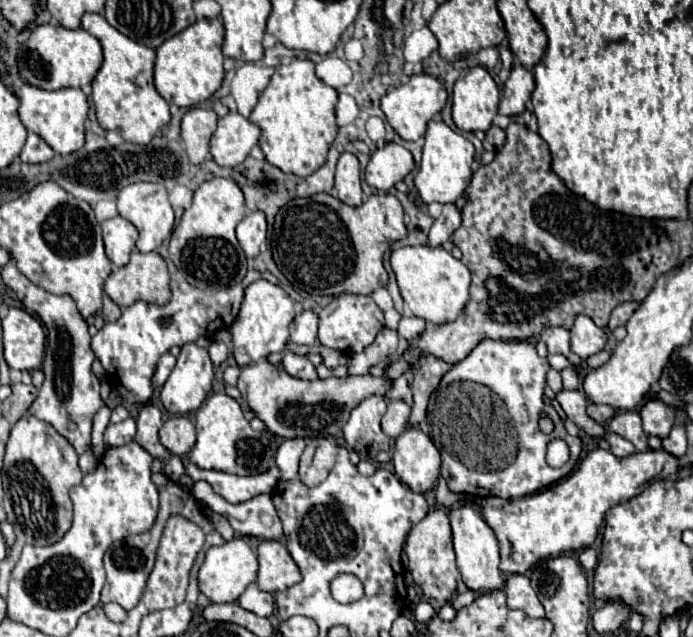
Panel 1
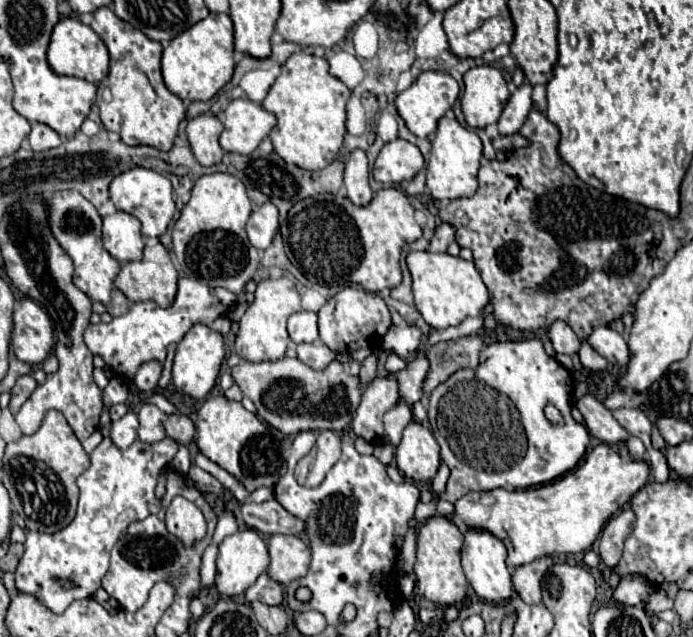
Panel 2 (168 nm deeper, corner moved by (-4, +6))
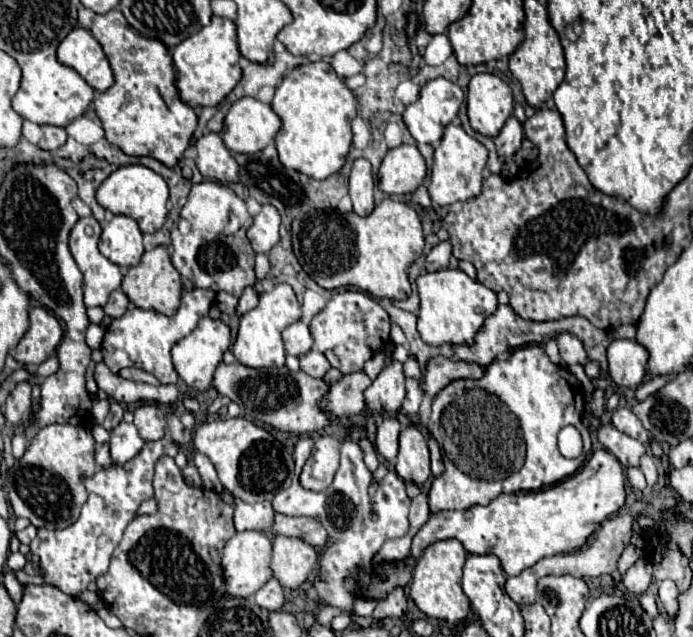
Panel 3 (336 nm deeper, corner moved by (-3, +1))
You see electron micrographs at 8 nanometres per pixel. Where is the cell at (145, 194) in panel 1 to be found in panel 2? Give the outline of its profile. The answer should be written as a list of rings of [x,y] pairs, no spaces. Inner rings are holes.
[[[141,166],[115,176],[113,182],[109,184],[109,196],[117,206],[117,210],[125,210],[141,222],[143,236],[161,236],[167,230],[175,212],[171,182],[163,174]]]

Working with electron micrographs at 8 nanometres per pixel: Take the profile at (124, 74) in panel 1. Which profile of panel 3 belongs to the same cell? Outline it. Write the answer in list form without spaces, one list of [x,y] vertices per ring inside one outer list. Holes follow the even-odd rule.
[[[118,9],[96,15],[90,31],[102,45],[116,79],[108,91],[94,99],[106,139],[126,155],[150,155],[174,167],[186,151],[198,119],[192,107],[178,97],[170,51],[162,41],[138,35]]]

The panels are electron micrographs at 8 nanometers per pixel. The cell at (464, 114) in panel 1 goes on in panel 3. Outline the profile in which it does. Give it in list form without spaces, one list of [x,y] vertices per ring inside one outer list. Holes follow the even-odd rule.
[[[478,73],[468,83],[468,119],[474,131],[494,137],[514,111],[508,83],[492,73]]]

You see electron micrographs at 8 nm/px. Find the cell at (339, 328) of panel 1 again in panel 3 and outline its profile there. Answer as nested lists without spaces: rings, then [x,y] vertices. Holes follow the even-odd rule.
[[[362,291],[336,293],[328,305],[312,319],[310,333],[314,345],[326,355],[332,367],[342,373],[362,371],[362,365],[390,341],[390,317],[380,304]]]

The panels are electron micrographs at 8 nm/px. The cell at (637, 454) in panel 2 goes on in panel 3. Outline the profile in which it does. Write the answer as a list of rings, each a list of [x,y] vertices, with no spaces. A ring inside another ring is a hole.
[[[646,453],[646,455],[642,457],[642,461],[640,461],[640,469],[642,469],[648,485],[654,485],[658,473],[656,473],[656,465],[654,465],[654,461],[652,461],[652,457],[650,457],[648,453]]]

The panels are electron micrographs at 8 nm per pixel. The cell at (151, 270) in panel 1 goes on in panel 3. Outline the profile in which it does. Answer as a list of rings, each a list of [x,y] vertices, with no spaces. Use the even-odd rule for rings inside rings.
[[[160,245],[160,247],[154,247],[152,251],[146,251],[142,255],[142,261],[136,267],[128,269],[128,273],[122,279],[122,291],[140,309],[154,309],[164,315],[174,315],[180,305],[182,281],[180,281],[180,273],[174,269],[170,261],[166,247]]]

